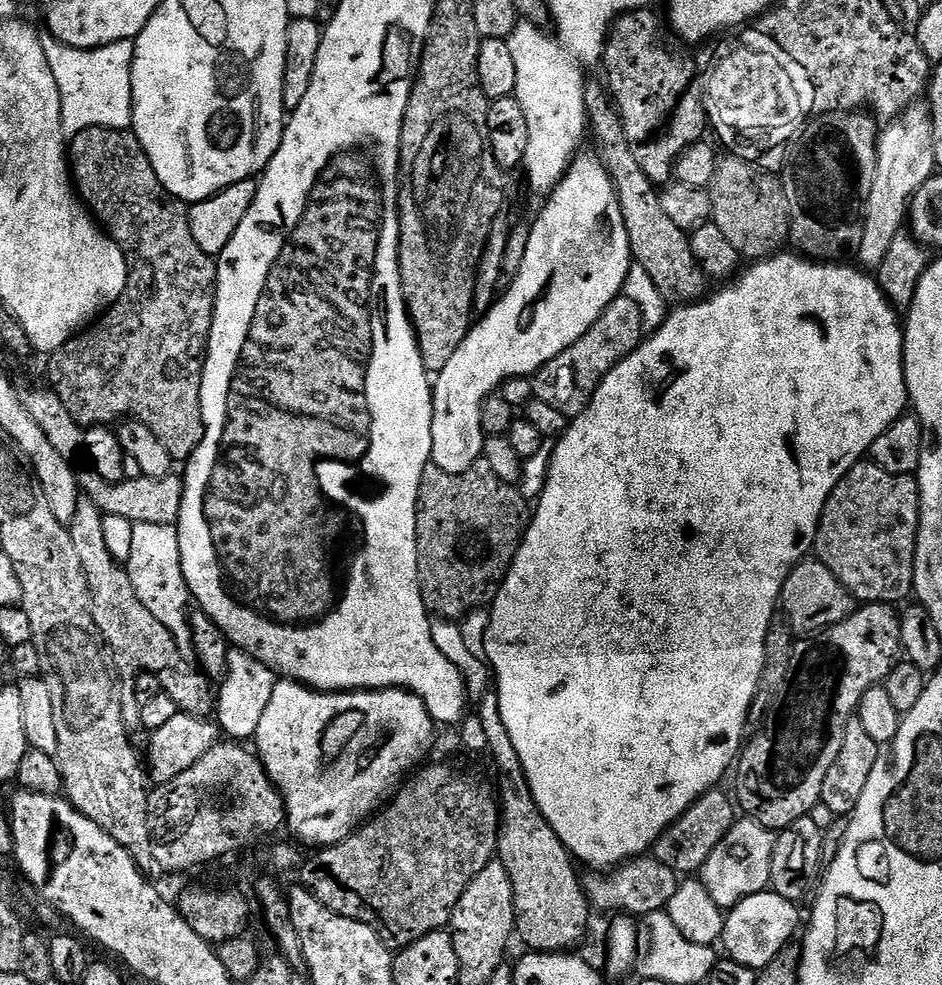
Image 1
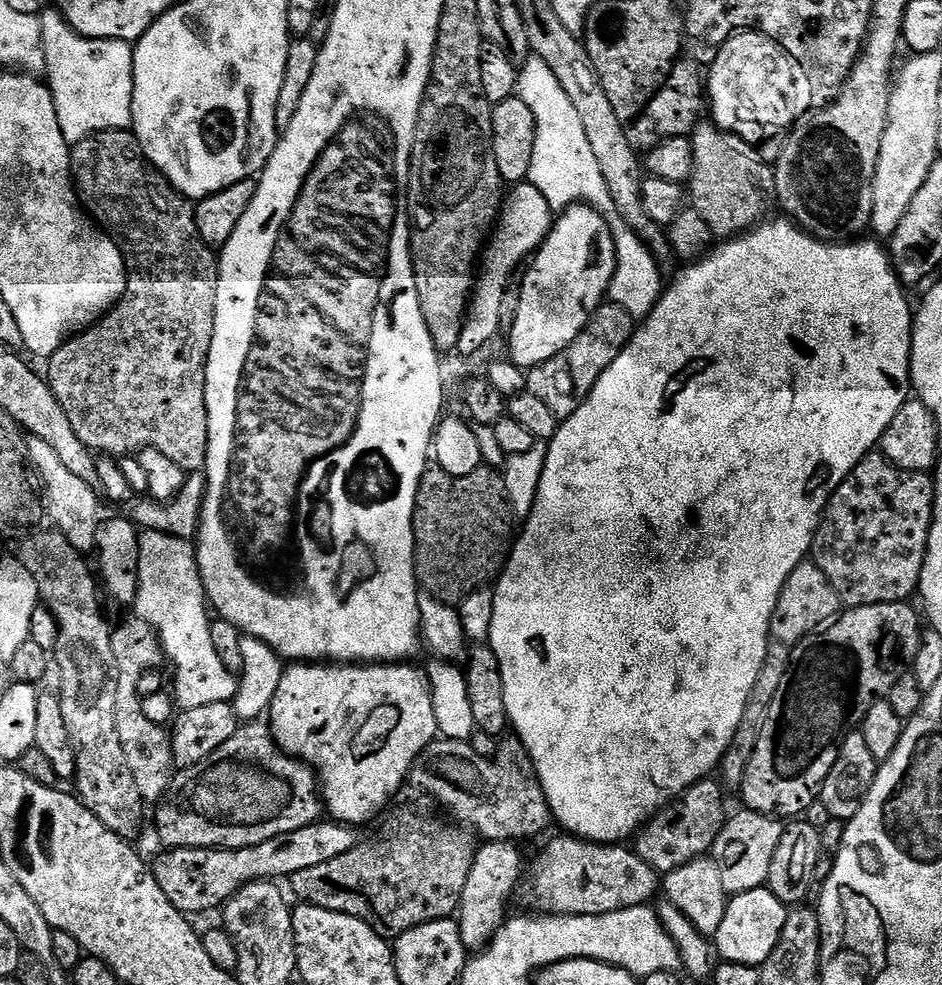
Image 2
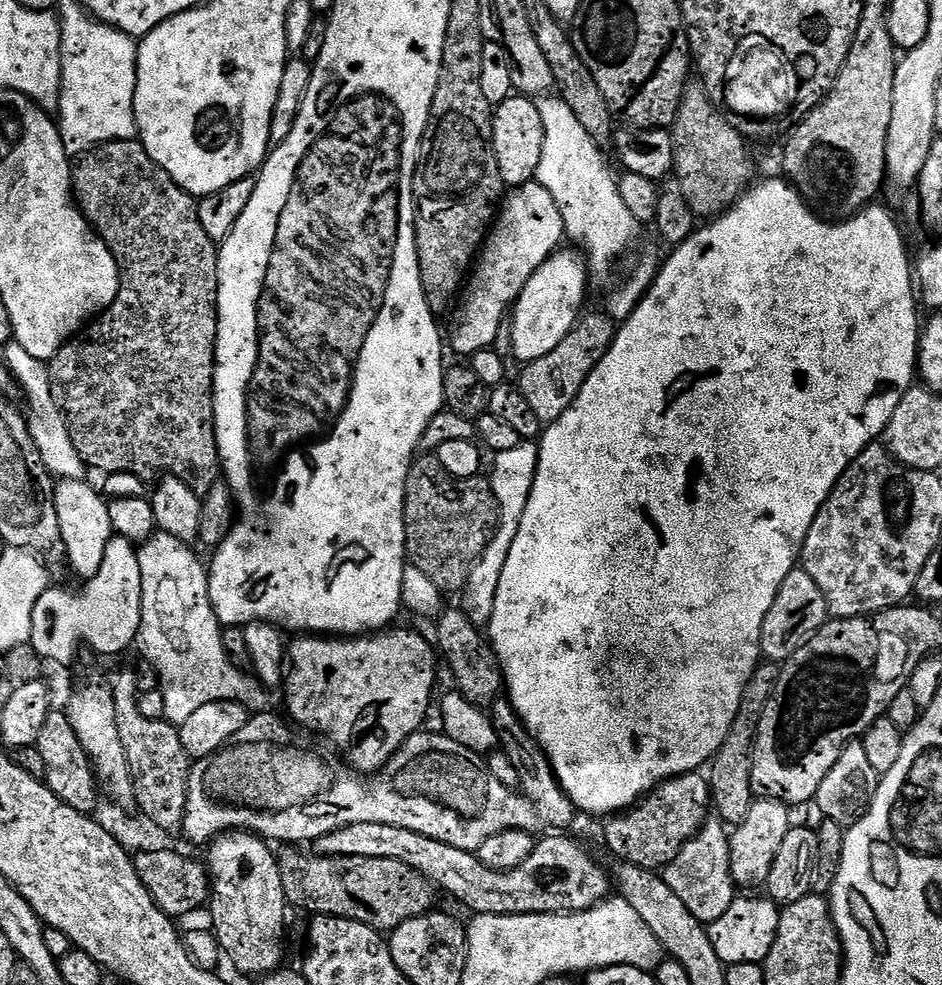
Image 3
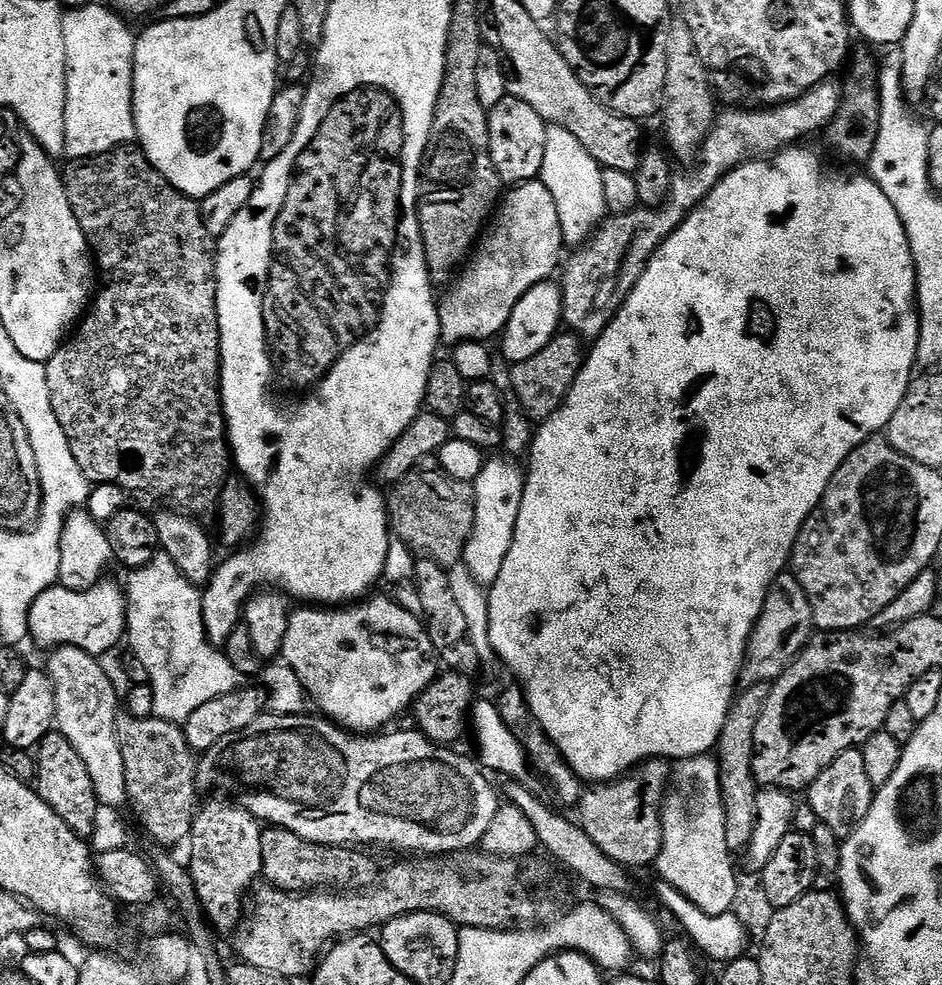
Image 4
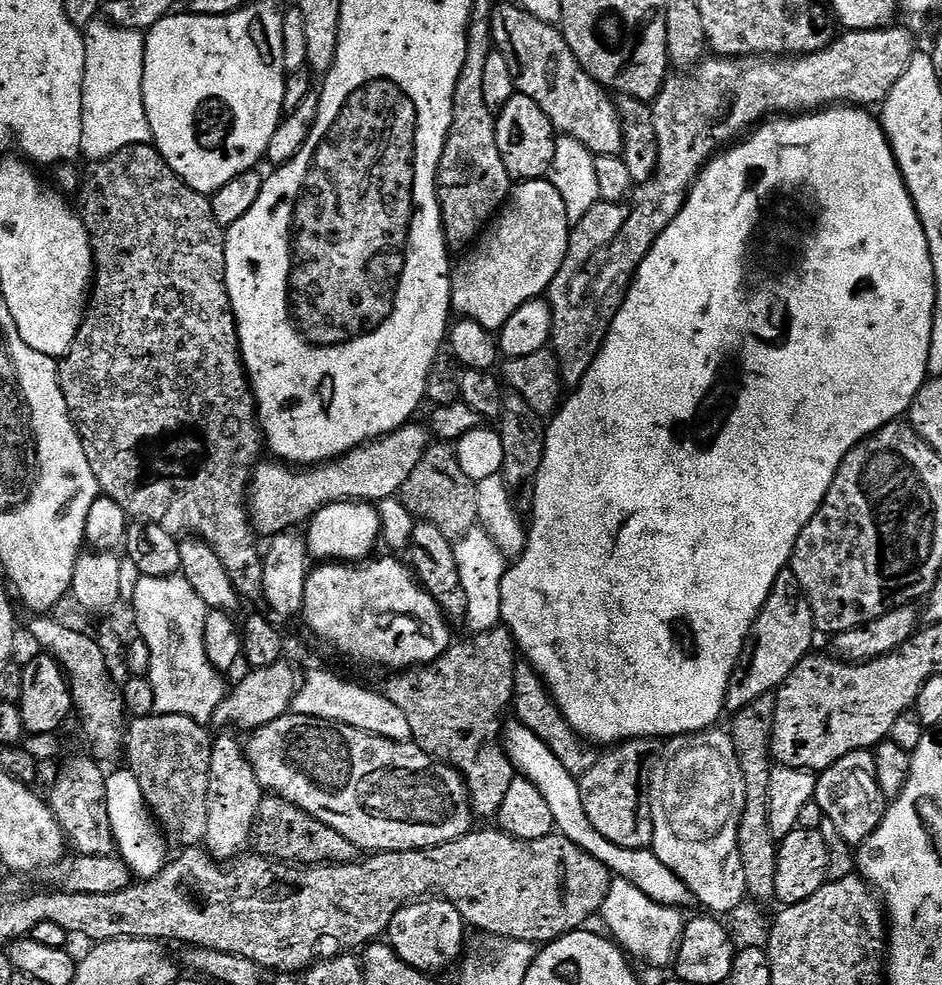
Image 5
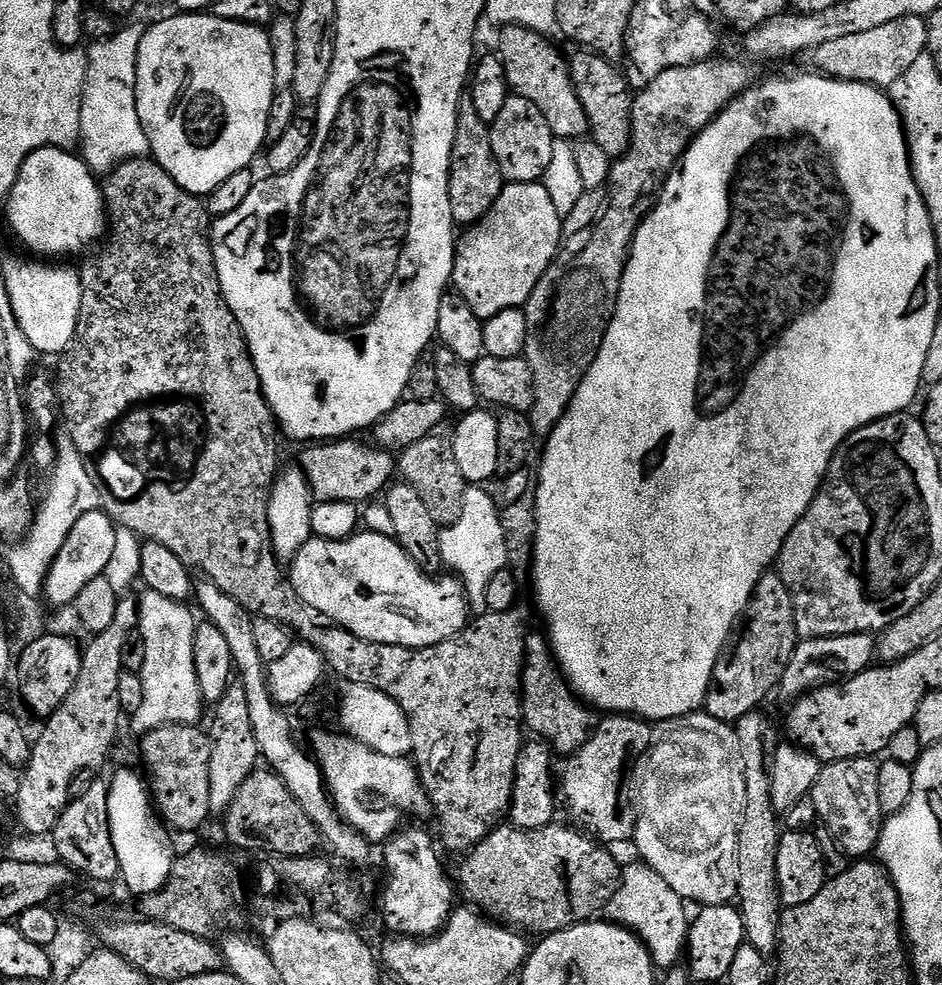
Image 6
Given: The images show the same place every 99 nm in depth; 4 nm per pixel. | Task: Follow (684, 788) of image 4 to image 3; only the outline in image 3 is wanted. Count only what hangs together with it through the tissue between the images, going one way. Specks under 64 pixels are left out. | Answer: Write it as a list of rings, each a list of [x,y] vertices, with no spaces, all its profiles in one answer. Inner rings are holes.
[[[708,819],[696,837],[682,846],[679,854],[662,872],[666,886],[670,886],[682,902],[686,902],[686,910],[690,910],[690,914],[694,914],[694,918],[701,920],[705,926],[726,914],[738,896],[737,885],[733,884],[730,874],[729,835],[729,829],[719,819]]]

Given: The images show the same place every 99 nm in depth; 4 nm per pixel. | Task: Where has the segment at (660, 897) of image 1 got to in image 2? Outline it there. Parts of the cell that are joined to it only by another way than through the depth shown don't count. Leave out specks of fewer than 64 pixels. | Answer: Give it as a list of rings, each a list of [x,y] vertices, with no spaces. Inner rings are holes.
[[[559,834],[544,849],[540,852],[540,857],[536,862],[531,863],[530,871],[526,876],[526,884],[528,880],[528,900],[532,903],[531,911],[536,914],[547,914],[549,916],[601,916],[602,914],[610,914],[611,912],[617,912],[618,910],[630,910],[634,906],[642,906],[643,904],[651,905],[652,899],[655,898],[656,892],[661,891],[662,888],[662,876],[661,873],[655,872],[649,864],[642,862],[640,855],[636,853],[631,847],[617,846],[614,844],[593,844],[590,840],[581,840],[579,836],[571,834]]]

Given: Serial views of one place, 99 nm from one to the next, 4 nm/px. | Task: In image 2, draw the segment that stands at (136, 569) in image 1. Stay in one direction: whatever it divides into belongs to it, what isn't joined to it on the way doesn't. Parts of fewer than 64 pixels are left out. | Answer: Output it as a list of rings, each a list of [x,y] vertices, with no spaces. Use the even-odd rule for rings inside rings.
[[[145,531],[140,536],[134,610],[139,619],[156,631],[167,663],[176,667],[174,699],[181,709],[235,701],[238,676],[222,666],[222,658],[218,658],[210,639],[212,620],[208,616],[196,549],[189,541],[160,532]]]

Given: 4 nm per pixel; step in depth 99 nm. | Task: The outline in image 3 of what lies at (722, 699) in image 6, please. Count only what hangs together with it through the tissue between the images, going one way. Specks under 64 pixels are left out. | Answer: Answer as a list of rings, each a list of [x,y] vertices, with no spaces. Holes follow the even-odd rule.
[[[797,566],[786,574],[786,582],[778,590],[778,598],[774,598],[774,606],[762,622],[760,635],[760,655],[768,662],[783,662],[803,646],[830,617],[826,598],[822,598],[822,590],[818,590],[818,582],[806,574],[803,566]]]

